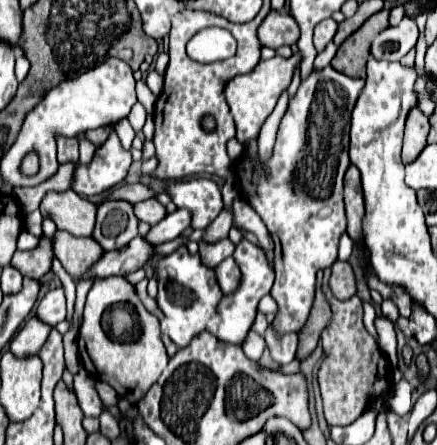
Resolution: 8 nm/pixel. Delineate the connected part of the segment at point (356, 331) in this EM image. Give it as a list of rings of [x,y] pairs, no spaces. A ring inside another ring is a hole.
[[[325,269],[321,289],[331,305],[331,321],[321,333],[327,359],[323,361],[319,369],[319,385],[321,385],[321,397],[323,397],[327,423],[329,425],[349,425],[361,413],[365,413],[371,399],[377,399],[385,391],[389,391],[391,367],[385,355],[379,351],[379,345],[375,343],[375,339],[363,327],[363,305],[359,297],[351,297],[347,301],[335,299],[327,285],[329,275],[331,275],[331,269]]]

